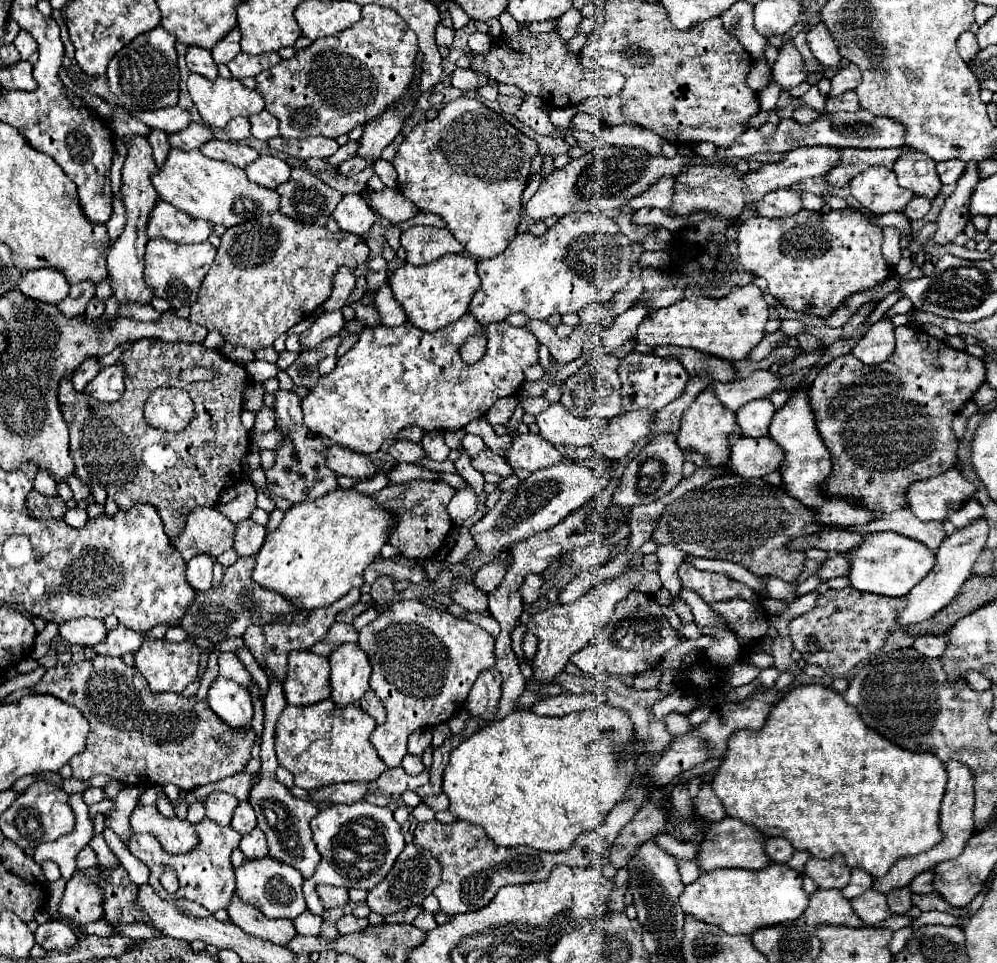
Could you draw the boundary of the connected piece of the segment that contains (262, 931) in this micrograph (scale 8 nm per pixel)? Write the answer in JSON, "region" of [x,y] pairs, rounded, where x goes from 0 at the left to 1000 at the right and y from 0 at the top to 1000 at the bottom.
{"region":[[[234,927],[232,938],[228,940],[228,950],[246,969],[250,969],[254,973],[260,973],[260,975],[266,975],[266,977],[274,977],[278,981],[288,981],[292,977],[292,973],[298,971],[292,956],[266,952],[260,944],[254,944],[252,940],[246,940],[238,931],[238,927]]]}

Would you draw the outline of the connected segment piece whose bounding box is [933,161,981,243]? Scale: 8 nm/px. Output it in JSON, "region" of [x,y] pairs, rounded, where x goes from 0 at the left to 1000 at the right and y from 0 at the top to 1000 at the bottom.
{"region":[[[982,167],[970,169],[968,180],[960,188],[956,202],[950,207],[950,211],[940,227],[942,238],[936,246],[940,252],[952,252],[968,238],[968,229],[972,227],[972,205],[976,202],[976,196],[982,190],[982,186],[984,186]]]}

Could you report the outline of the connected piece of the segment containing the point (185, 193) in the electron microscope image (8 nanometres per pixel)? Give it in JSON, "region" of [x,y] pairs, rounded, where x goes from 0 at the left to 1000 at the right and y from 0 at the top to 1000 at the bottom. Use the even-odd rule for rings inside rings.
{"region":[[[172,155],[165,171],[151,182],[151,190],[163,209],[176,213],[196,227],[208,227],[214,234],[234,236],[262,221],[276,221],[280,217],[280,202],[276,198],[252,190],[244,175],[226,167],[210,165],[200,155]]]}

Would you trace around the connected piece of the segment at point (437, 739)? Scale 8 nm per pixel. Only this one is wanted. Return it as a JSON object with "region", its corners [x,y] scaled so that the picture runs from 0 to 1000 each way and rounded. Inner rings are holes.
{"region":[[[444,751],[442,755],[434,755],[434,772],[432,772],[432,776],[438,778],[448,765],[452,765],[452,757],[450,757],[448,751]]]}

